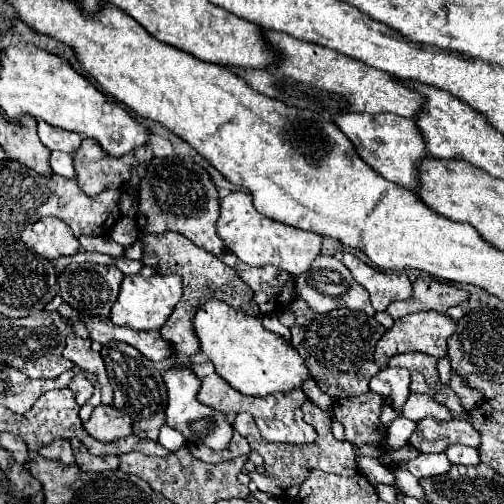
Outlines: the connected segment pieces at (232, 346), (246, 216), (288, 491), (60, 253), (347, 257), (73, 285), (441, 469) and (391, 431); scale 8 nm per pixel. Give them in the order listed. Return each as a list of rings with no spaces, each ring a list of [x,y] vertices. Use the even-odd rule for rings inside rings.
[[[206,301],[192,319],[200,351],[212,361],[216,373],[236,391],[252,397],[264,397],[278,391],[300,387],[310,377],[302,357],[278,333],[262,327],[260,317],[236,311],[224,301]]]
[[[234,191],[220,201],[220,219],[216,221],[216,231],[220,239],[228,245],[228,249],[232,249],[244,263],[254,267],[272,263],[278,265],[282,271],[290,273],[292,277],[298,277],[310,267],[310,263],[320,255],[322,245],[320,235],[296,229],[292,225],[284,225],[258,213],[252,205],[252,195],[248,191]]]
[[[306,401],[304,407],[304,419],[306,423],[310,423],[318,437],[314,443],[310,445],[294,445],[294,443],[268,443],[260,437],[260,431],[256,429],[256,423],[254,419],[248,415],[248,413],[238,413],[232,427],[248,439],[250,443],[250,449],[258,451],[262,457],[264,457],[264,465],[268,469],[268,475],[262,477],[262,475],[254,475],[254,483],[258,489],[266,491],[266,493],[272,493],[276,497],[296,497],[298,491],[300,491],[300,485],[308,479],[308,473],[312,469],[322,469],[322,471],[328,471],[328,473],[336,473],[336,475],[342,475],[342,477],[352,477],[356,471],[358,471],[358,465],[356,465],[356,453],[354,453],[354,447],[350,441],[338,441],[332,431],[330,431],[330,417],[318,409],[312,401]]]
[[[42,217],[34,225],[26,227],[22,231],[22,241],[50,261],[56,261],[60,257],[72,257],[80,249],[80,243],[74,237],[70,225],[56,217]]]
[[[344,253],[342,261],[350,269],[352,277],[370,293],[370,301],[376,311],[386,311],[390,303],[412,297],[412,283],[404,273],[374,269],[352,253]]]
[[[72,263],[58,275],[60,295],[64,303],[68,303],[72,309],[76,309],[80,315],[88,317],[100,317],[108,319],[110,309],[116,303],[120,283],[124,279],[124,273],[114,265],[94,265],[94,263]]]
[[[426,453],[426,455],[420,455],[416,459],[410,459],[408,469],[418,479],[434,477],[434,475],[448,473],[450,461],[448,461],[448,457],[444,453]]]
[[[396,417],[396,419],[390,423],[390,427],[386,429],[388,433],[386,433],[384,445],[386,445],[390,451],[398,451],[400,447],[404,447],[404,445],[408,443],[408,437],[412,435],[414,427],[416,427],[414,421],[410,421],[410,419],[406,419],[406,417]]]

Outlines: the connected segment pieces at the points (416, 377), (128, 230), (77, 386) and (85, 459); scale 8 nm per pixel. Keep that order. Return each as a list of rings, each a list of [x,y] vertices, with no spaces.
[[[404,353],[404,355],[392,357],[390,365],[406,367],[410,371],[410,375],[412,375],[410,389],[414,393],[432,395],[436,401],[442,401],[442,393],[444,393],[444,403],[452,409],[452,413],[462,411],[460,397],[452,391],[450,385],[440,383],[440,377],[438,377],[438,371],[436,371],[436,365],[438,365],[436,357],[424,355],[424,353]]]
[[[122,217],[122,219],[114,225],[110,237],[112,237],[116,243],[120,243],[122,247],[134,243],[134,241],[138,239],[138,235],[140,235],[140,233],[136,231],[136,225],[134,225],[134,223],[136,223],[134,217]]]
[[[76,373],[68,387],[74,393],[74,399],[76,399],[78,405],[84,405],[92,397],[92,393],[94,393],[94,385],[82,373]]]
[[[72,439],[70,445],[72,445],[72,451],[74,451],[76,465],[78,465],[82,471],[102,473],[102,471],[114,471],[114,469],[118,469],[118,457],[116,457],[116,455],[96,457],[96,455],[92,455],[92,453],[84,447],[84,443],[78,441],[78,439]]]

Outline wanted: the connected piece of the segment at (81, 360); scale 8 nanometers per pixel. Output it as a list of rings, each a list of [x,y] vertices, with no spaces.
[[[78,335],[68,337],[62,355],[68,361],[72,361],[74,365],[78,365],[82,371],[94,373],[96,379],[98,379],[98,383],[100,383],[102,403],[104,405],[112,405],[112,385],[108,381],[108,375],[106,375],[106,369],[104,369],[104,361],[102,361],[100,353],[94,353],[90,349],[90,339],[82,339]]]

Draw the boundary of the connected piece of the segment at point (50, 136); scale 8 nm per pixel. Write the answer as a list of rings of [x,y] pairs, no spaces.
[[[38,121],[38,135],[40,141],[50,149],[50,151],[66,151],[66,153],[76,153],[80,147],[82,137],[72,131],[64,131],[60,127],[48,125],[46,121]]]

